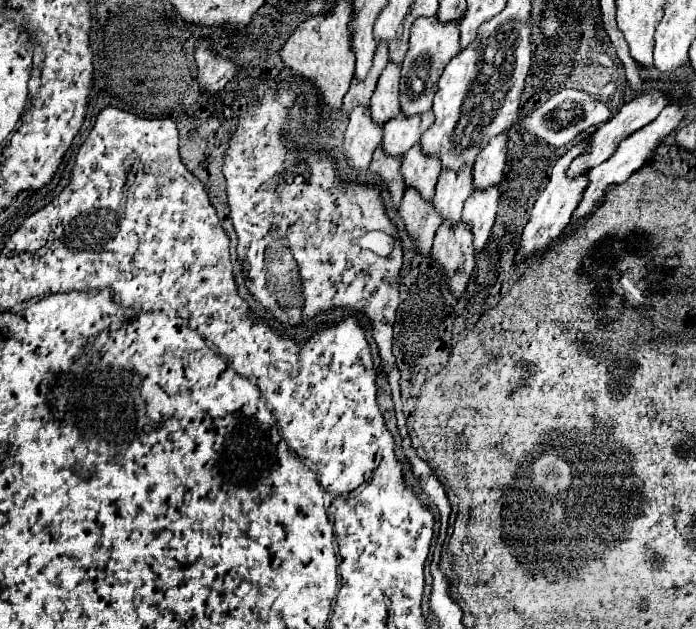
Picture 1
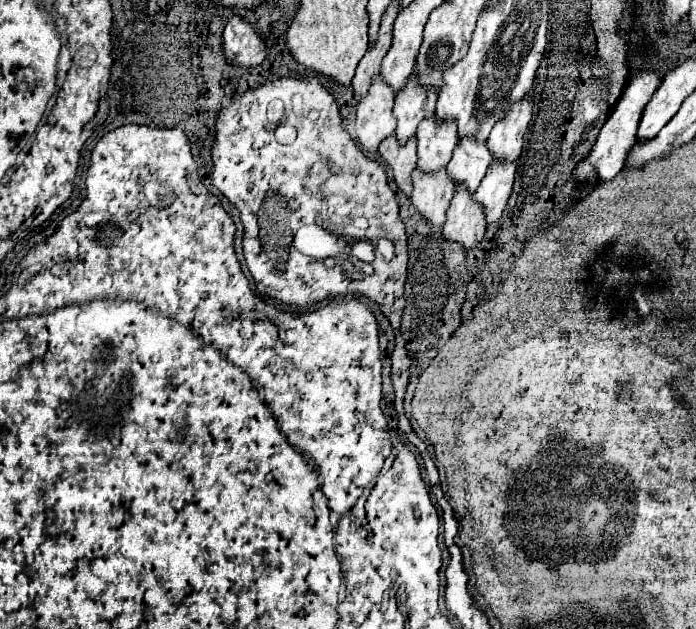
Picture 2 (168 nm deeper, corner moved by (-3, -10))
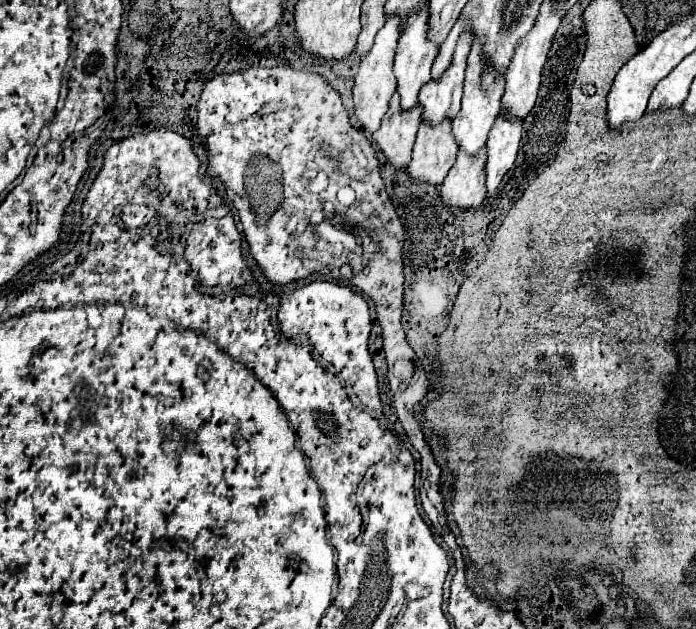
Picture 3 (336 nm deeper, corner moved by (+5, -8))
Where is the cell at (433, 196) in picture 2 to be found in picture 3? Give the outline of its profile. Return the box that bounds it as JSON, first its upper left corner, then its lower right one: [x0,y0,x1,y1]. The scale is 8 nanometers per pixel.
[407,119,457,185]

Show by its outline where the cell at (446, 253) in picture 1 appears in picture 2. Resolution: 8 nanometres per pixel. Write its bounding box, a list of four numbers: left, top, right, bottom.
[443,187,485,251]

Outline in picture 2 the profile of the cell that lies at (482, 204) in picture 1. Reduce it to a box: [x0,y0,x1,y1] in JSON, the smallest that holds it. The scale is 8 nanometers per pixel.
[473,163,517,225]

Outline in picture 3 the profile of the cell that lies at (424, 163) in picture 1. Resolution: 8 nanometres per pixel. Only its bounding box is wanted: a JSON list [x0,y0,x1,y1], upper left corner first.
[419,29,473,121]

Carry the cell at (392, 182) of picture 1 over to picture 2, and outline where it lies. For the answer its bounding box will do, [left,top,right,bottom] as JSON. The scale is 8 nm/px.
[379,135,417,197]

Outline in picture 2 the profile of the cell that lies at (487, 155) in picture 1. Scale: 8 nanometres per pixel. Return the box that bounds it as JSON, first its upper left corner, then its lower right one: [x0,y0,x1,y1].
[487,91,533,163]

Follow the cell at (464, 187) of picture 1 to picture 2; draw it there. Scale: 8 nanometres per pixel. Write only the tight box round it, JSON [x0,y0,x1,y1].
[447,139,491,193]

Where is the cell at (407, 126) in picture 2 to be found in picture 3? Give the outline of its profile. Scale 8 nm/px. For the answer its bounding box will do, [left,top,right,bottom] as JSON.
[395,3,439,109]

